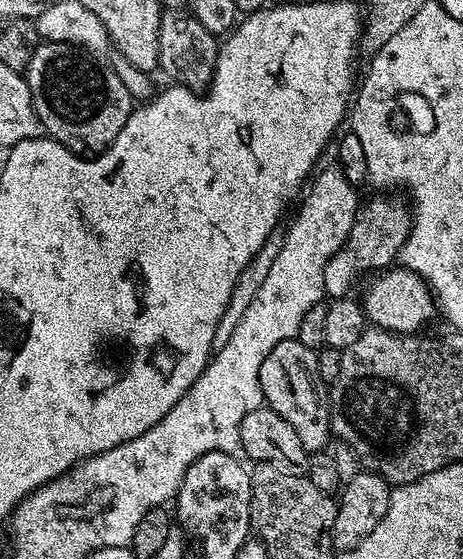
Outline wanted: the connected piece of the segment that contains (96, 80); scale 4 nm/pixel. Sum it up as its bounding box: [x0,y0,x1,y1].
[26,43,134,154]

